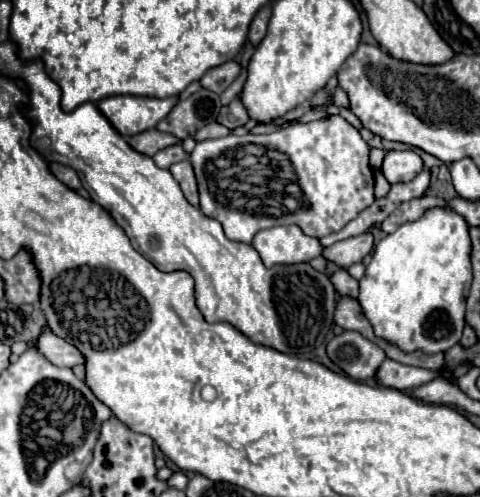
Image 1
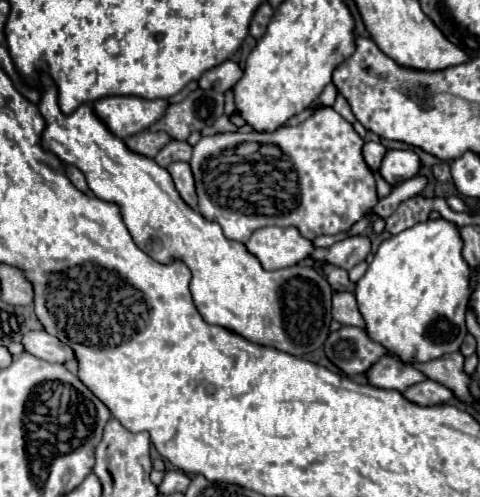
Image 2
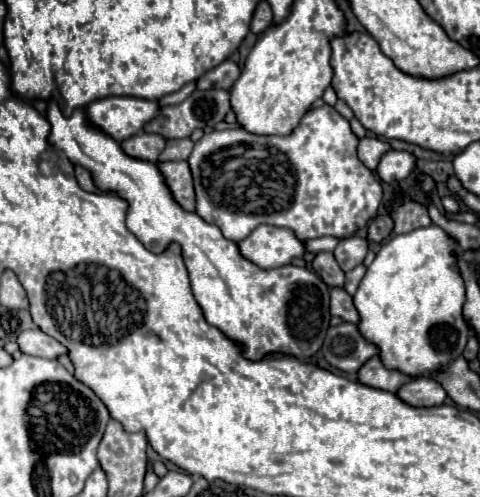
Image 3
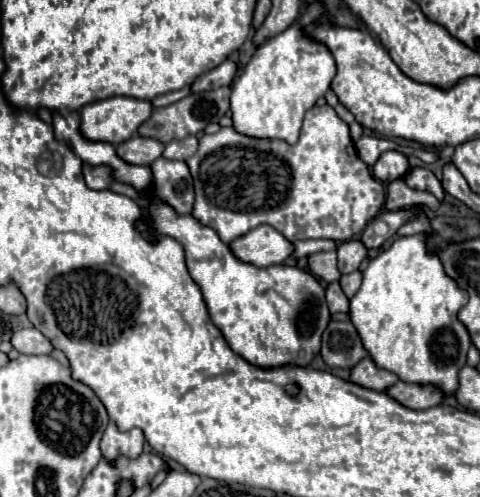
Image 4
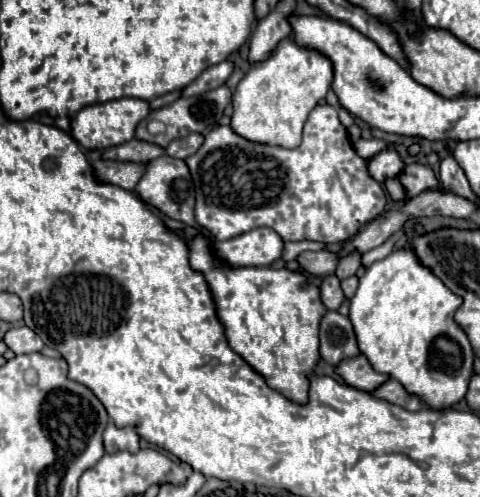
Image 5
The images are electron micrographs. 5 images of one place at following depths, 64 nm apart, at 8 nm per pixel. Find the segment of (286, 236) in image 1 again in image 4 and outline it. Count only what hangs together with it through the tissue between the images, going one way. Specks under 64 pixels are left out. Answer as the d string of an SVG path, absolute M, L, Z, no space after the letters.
M258 226L248 234L232 240L228 246L240 262L254 264L258 268L280 264L292 252L292 244L272 226Z

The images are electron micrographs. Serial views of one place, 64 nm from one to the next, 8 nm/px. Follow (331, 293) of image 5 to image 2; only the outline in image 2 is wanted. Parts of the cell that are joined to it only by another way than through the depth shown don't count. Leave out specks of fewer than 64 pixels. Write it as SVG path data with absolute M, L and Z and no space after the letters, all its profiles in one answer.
M334 292L332 296L332 318L346 326L364 328L364 320L358 312L356 298L352 292Z

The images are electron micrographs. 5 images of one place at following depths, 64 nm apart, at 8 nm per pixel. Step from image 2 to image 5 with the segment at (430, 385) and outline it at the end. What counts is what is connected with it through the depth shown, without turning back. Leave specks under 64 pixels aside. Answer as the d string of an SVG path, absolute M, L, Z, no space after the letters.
M386 380L382 386L378 386L378 388L372 392L372 396L380 398L380 400L386 400L386 402L390 402L390 404L402 406L402 408L406 408L406 410L420 410L420 408L424 408L424 404L422 404L416 396L408 394L408 392L404 390L404 386L398 384L396 380Z

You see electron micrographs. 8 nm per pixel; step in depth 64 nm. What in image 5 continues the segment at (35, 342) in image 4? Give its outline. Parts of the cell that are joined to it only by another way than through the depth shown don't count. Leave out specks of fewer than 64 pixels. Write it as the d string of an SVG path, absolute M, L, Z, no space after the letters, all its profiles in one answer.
M20 326L20 328L10 328L4 334L4 342L6 346L14 352L14 354L30 354L30 352L40 352L44 342L40 340L40 336L36 336L36 332L32 332L28 326Z

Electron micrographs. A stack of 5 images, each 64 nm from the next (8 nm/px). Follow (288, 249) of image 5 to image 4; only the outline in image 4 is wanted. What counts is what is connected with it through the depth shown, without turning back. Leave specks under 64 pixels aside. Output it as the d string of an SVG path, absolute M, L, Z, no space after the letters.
M298 240L294 244L294 252L290 258L300 260L306 254L314 254L314 252L322 252L322 250L332 250L336 248L336 244L332 240Z

